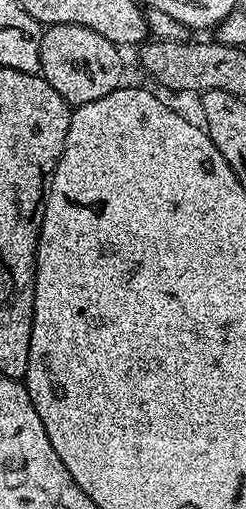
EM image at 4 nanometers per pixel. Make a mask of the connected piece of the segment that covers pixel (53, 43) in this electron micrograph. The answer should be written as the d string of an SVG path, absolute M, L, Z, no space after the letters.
M49 25L40 35L40 71L43 77L69 106L75 107L94 103L94 99L102 99L102 95L110 95L110 91L121 88L124 77L124 61L120 58L121 50L110 39L98 35L98 31L90 31L90 27L81 25Z

